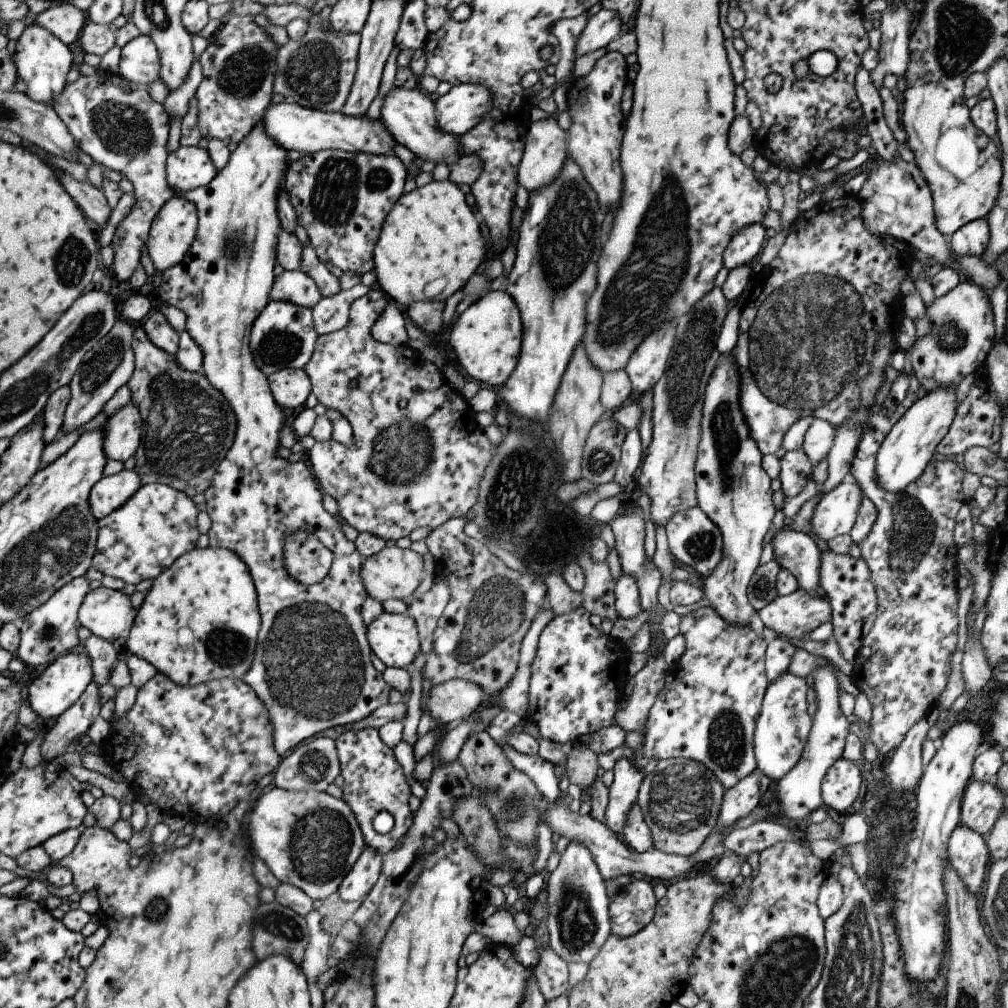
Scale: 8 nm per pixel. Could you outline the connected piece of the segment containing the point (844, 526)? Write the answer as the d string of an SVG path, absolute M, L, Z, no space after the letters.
M842 481L816 505L810 520L814 533L827 542L840 534L849 534L864 496L865 492L856 481Z

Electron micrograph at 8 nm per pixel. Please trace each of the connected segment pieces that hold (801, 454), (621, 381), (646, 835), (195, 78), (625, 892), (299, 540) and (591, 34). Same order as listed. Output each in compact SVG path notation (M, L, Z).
M804 449L780 453L781 469L779 478L781 490L787 497L795 497L809 482L813 464Z
M625 369L607 372L601 384L601 401L605 410L615 411L635 398L634 390Z
M637 802L630 809L622 829L622 838L630 848L639 853L654 848L650 827L646 824L642 809Z
M200 58L192 63L188 78L182 82L182 86L178 86L176 90L170 90L165 102L162 103L168 114L169 121L174 115L182 118L188 112L189 102L195 96L197 87L203 80L203 68Z
M622 875L606 881L610 899L611 934L624 938L640 932L652 919L657 905L651 882Z
M307 531L287 537L282 556L288 574L305 585L319 583L329 573L334 558L324 541Z
M601 8L595 16L587 20L587 25L576 41L577 58L605 47L616 40L624 30L625 26L620 23L617 13Z

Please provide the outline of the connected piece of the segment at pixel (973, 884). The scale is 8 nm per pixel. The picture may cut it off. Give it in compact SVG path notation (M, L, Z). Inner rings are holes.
M958 823L948 839L947 852L961 881L974 896L980 896L991 863L983 835Z

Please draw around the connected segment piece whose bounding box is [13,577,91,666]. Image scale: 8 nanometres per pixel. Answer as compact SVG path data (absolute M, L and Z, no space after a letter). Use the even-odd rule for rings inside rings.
M76 577L23 619L13 621L21 636L16 656L30 666L46 666L70 651L81 650L82 641L78 639L78 628L81 626L79 610L90 590L90 581L88 577Z

